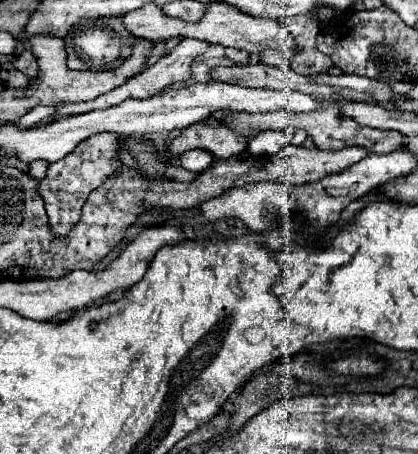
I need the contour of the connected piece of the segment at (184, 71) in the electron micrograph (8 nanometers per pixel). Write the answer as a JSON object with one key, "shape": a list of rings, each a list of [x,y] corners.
{"shape":[[[182,39],[172,51],[170,55],[162,57],[156,65],[148,67],[146,71],[142,71],[140,75],[134,75],[130,77],[124,85],[116,87],[114,91],[106,93],[106,95],[100,95],[92,101],[86,101],[86,103],[62,103],[58,105],[58,113],[54,115],[54,119],[58,117],[68,117],[68,115],[78,115],[78,113],[88,113],[88,111],[94,111],[94,109],[108,109],[108,107],[114,107],[114,105],[120,105],[124,99],[146,99],[146,97],[152,97],[152,95],[158,95],[162,93],[162,89],[170,83],[176,83],[176,81],[186,81],[190,77],[190,63],[200,57],[212,43],[208,41],[200,41],[200,39]]]}

